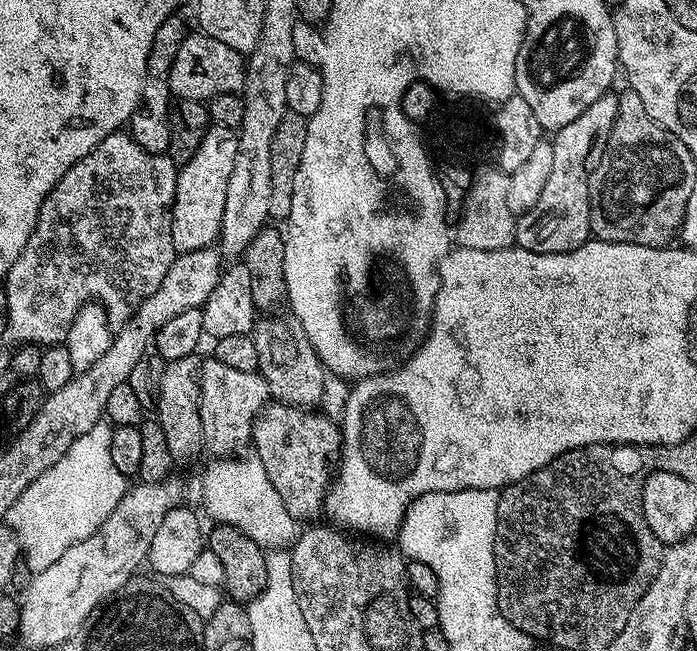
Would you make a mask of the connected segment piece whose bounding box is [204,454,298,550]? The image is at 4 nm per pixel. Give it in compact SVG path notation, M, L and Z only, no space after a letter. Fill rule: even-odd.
M255 454L239 458L216 458L205 474L204 496L208 500L232 500L231 519L242 522L244 533L265 550L291 545L298 535L298 521L286 510L286 502L266 474L266 466Z

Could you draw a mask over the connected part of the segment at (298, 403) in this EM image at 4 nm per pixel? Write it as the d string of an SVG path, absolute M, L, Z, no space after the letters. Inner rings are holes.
M276 316L273 320L264 320L264 318L257 319L256 326L254 329L254 339L256 341L256 345L258 346L258 362L260 363L259 366L259 373L261 376L264 377L264 381L268 384L269 393L279 403L282 404L293 404L296 408L307 408L309 410L315 409L317 406L320 406L323 402L323 382L326 375L326 369L324 363L320 361L318 358L316 351L314 350L314 346L312 343L306 338L306 334L302 330L302 326L297 322L295 319L287 318L288 320L283 320L282 317Z

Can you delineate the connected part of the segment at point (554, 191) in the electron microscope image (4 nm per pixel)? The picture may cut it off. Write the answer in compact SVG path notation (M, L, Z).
M609 90L598 98L598 102L590 102L574 122L555 129L554 138L551 137L550 143L554 150L554 163L550 170L550 179L542 190L538 202L530 206L530 210L519 213L516 217L516 242L515 247L525 248L534 254L562 254L582 246L592 236L590 226L590 186L588 177L590 169L596 168L606 150L606 142L610 138L610 130L614 126L614 118L618 118L619 95L615 91Z

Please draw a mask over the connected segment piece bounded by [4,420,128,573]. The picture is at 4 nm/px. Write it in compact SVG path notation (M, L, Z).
M106 420L95 423L86 434L76 438L70 450L66 450L66 454L58 462L54 462L50 469L43 471L7 511L4 522L15 533L24 562L33 572L37 573L52 566L62 558L70 546L88 538L110 516L127 492L128 478L119 473L111 461L112 429Z

